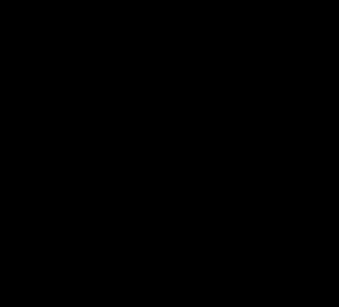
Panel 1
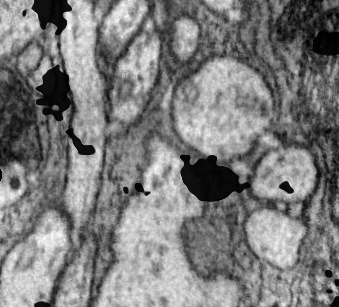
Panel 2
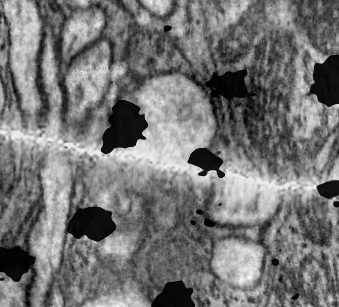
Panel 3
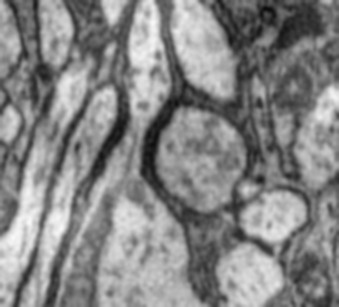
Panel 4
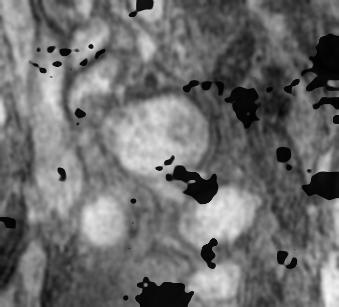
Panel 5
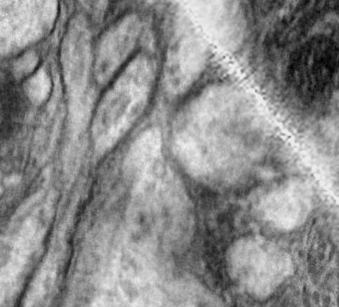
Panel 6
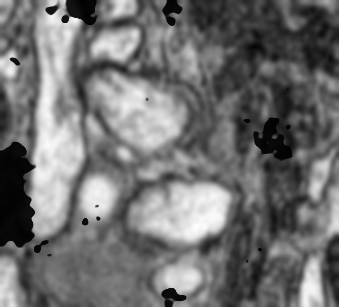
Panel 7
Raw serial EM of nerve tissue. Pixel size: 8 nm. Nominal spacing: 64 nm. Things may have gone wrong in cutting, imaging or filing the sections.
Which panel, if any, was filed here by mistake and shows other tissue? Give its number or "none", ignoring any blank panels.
none

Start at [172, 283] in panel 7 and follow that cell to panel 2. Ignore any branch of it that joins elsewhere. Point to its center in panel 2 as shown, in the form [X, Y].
[274, 237]

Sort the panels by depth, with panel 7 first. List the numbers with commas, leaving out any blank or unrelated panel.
7, 5, 3, 2, 6, 4

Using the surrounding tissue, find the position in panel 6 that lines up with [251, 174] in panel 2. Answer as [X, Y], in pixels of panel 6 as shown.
[234, 204]

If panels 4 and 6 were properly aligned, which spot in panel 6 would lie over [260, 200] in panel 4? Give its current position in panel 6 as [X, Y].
[283, 184]

